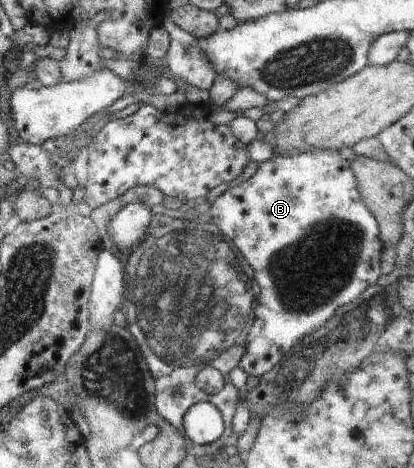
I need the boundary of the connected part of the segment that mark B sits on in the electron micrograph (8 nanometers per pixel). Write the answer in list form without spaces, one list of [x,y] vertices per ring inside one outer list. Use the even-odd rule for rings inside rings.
[[[312,150],[305,153],[291,154],[289,156],[274,155],[271,159],[260,163],[256,173],[235,185],[228,187],[227,190],[215,199],[215,202],[210,205],[209,214],[211,221],[215,224],[223,235],[238,249],[238,256],[243,257],[248,263],[249,268],[254,271],[254,279],[260,287],[257,307],[255,307],[255,319],[249,335],[247,335],[247,345],[245,345],[245,353],[239,361],[239,367],[254,377],[261,377],[268,371],[271,371],[281,359],[301,339],[315,331],[317,327],[321,327],[333,313],[340,307],[351,305],[355,299],[359,299],[359,295],[370,285],[375,285],[377,279],[381,277],[379,255],[384,249],[384,245],[380,240],[380,231],[378,221],[367,205],[364,203],[359,187],[357,187],[356,177],[350,167],[350,162],[343,159],[338,150]]]

